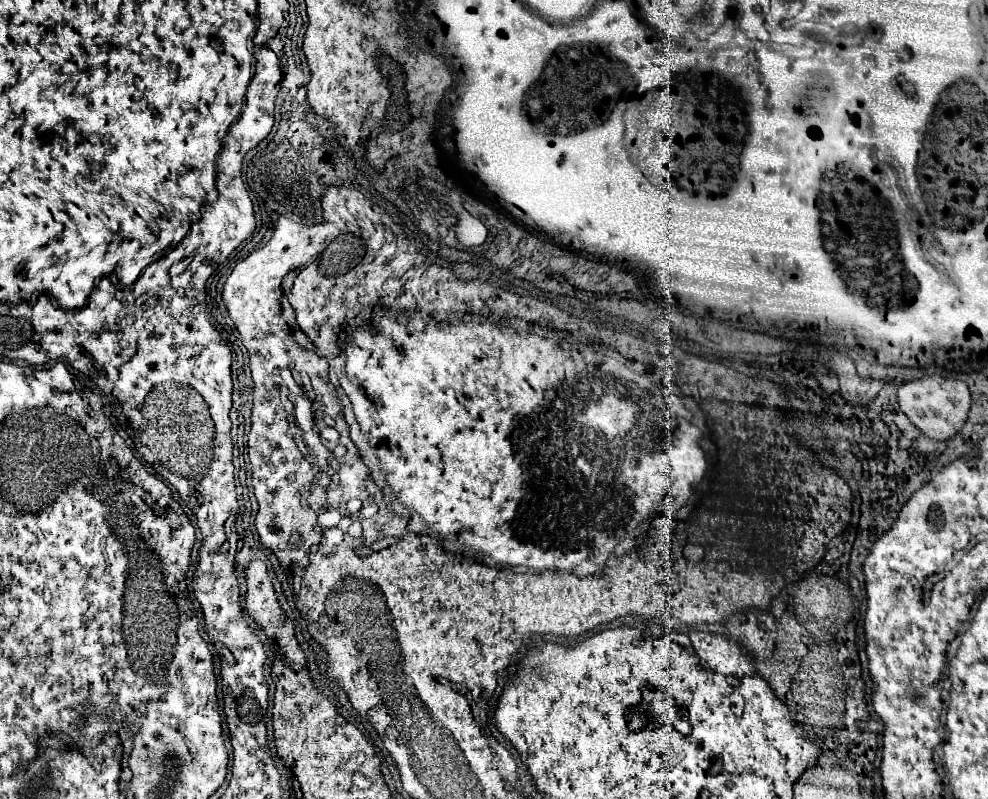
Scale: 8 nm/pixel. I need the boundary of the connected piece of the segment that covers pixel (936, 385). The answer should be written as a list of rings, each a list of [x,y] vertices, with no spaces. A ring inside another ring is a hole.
[[[924,376],[920,380],[906,382],[898,388],[898,404],[900,404],[900,410],[910,418],[910,422],[918,426],[924,434],[928,434],[934,440],[948,440],[966,422],[966,416],[970,410],[970,390],[966,382],[958,378]]]

